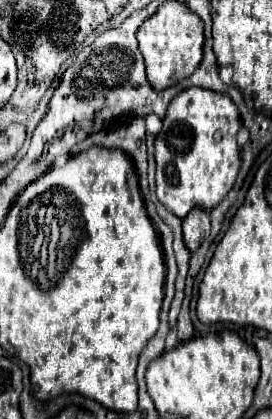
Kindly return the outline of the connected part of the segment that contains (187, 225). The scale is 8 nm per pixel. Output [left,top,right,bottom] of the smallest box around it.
[183,208,209,252]

